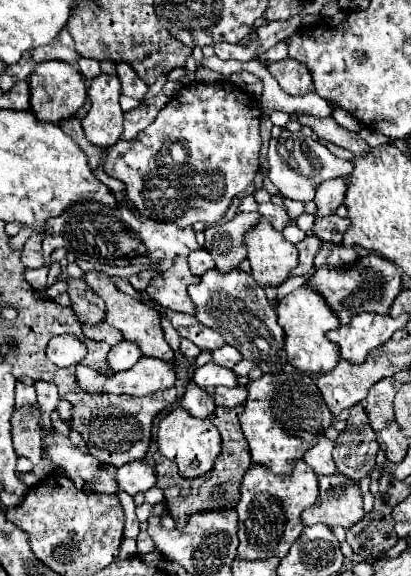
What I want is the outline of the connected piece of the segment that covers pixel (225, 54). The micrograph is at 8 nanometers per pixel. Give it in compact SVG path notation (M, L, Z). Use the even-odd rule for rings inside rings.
M255 34L251 46L247 46L247 48L243 48L239 44L229 44L229 42L219 42L219 46L213 46L213 48L221 60L243 60L245 62L245 60L255 58L255 52L259 48L259 40Z

